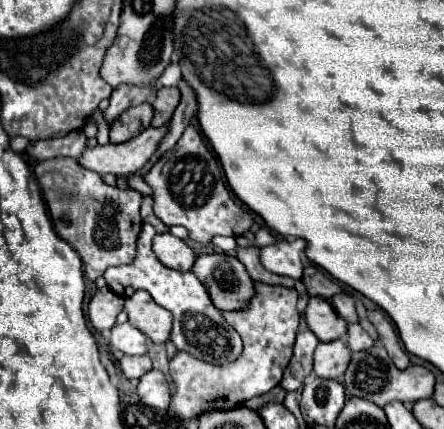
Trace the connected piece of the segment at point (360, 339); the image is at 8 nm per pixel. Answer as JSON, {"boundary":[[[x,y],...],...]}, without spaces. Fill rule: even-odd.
{"boundary":[[[350,324],[348,326],[348,346],[352,352],[360,352],[360,350],[368,350],[374,344],[374,340],[364,332],[364,328],[360,324]]]}

